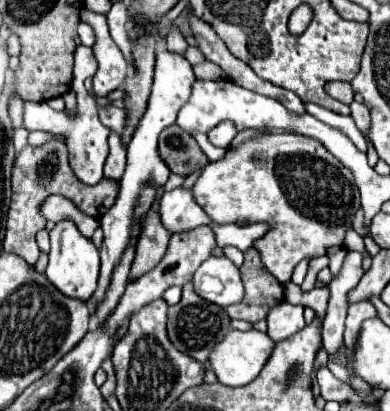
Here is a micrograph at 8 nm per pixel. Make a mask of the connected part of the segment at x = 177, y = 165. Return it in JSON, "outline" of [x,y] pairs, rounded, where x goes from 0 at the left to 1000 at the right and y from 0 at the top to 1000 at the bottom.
{"outline":[[[441,302],[410,326],[405,365],[431,409],[467,428],[482,428],[503,409],[523,409],[533,394],[528,375],[518,370],[497,331],[462,316],[451,302]]]}

